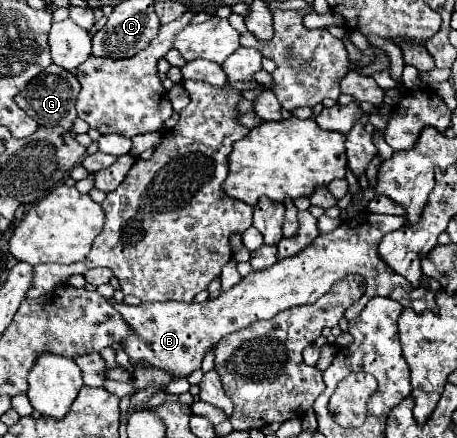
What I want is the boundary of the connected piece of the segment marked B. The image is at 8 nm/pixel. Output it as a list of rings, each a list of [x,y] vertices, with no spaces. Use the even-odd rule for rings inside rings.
[[[363,214],[355,216],[351,220],[345,220],[333,232],[319,234],[303,252],[295,254],[293,258],[283,258],[267,270],[259,270],[259,272],[253,270],[233,288],[201,304],[141,302],[139,306],[129,306],[125,302],[119,304],[115,298],[111,298],[109,302],[131,328],[131,336],[127,336],[127,340],[121,340],[123,350],[127,352],[129,362],[133,366],[159,368],[169,372],[173,378],[187,378],[191,372],[201,368],[201,360],[205,358],[205,352],[211,350],[223,336],[237,332],[257,320],[269,320],[281,310],[317,302],[339,278],[345,278],[347,274],[363,274],[367,284],[371,286],[371,296],[363,296],[361,300],[357,300],[353,306],[347,308],[345,312],[347,320],[353,320],[355,316],[359,316],[367,300],[375,296],[387,296],[405,308],[413,308],[415,312],[423,312],[425,308],[435,310],[437,282],[433,290],[411,288],[411,284],[403,276],[389,270],[377,254],[377,244],[381,242],[381,238],[387,232],[399,230],[403,224],[405,224],[403,216],[371,214],[371,222]]]

